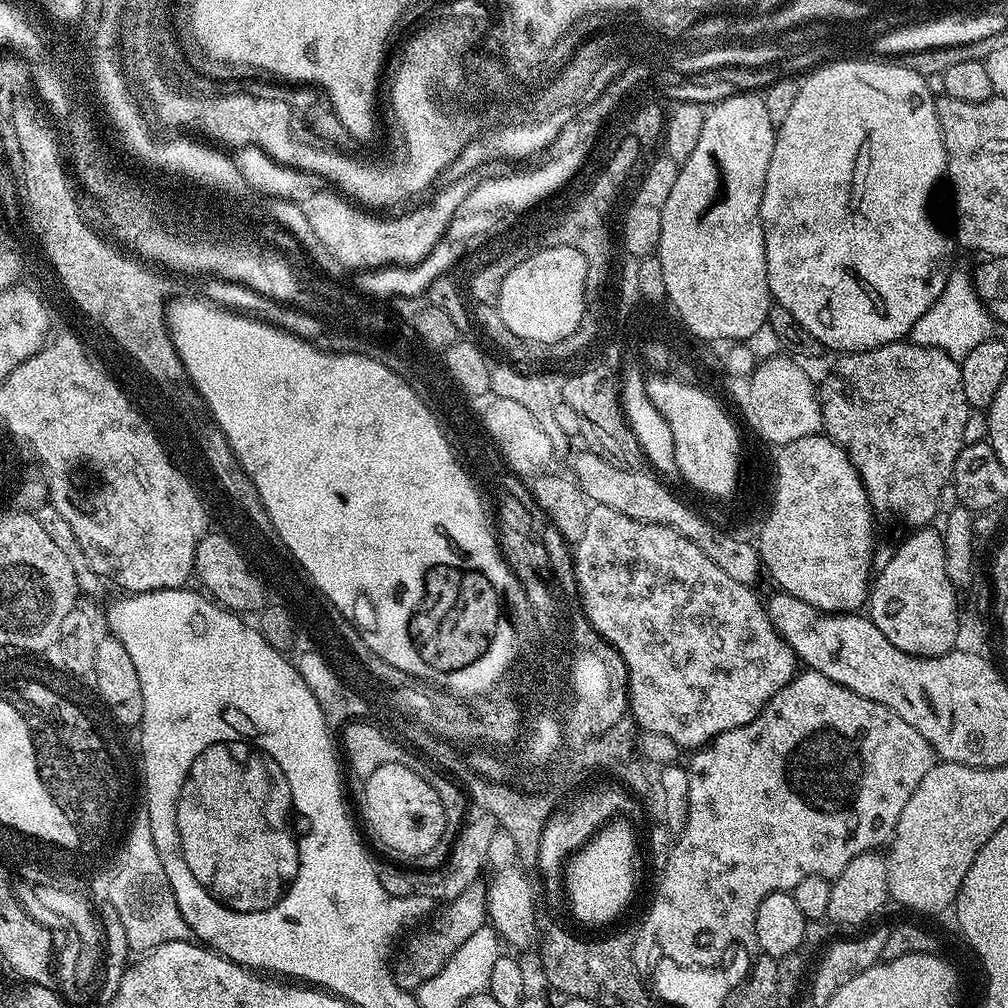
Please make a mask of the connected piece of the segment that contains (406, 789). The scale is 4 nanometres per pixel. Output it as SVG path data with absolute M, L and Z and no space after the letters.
M388 764L378 767L363 781L360 812L368 823L368 832L384 848L400 856L418 858L446 834L446 818L440 793L417 769Z

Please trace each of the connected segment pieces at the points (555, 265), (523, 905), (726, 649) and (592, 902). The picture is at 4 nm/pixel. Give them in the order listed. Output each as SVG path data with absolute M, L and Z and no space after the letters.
M538 247L535 251L531 251L524 260L518 262L516 266L508 274L505 281L502 282L500 299L498 301L498 309L501 314L502 322L510 330L514 330L514 334L518 334L520 338L534 339L541 346L552 346L557 342L564 342L576 327L583 325L586 320L585 313L582 310L582 294L586 290L587 278L587 262L582 253L577 250L558 249L558 254L545 254Z
M496 834L491 837L487 863L496 873L492 876L492 882L490 881L487 885L487 919L490 921L491 927L495 928L496 935L507 947L509 944L512 948L528 948L532 943L533 947L538 940L538 932L536 936L536 900L538 904L538 896L537 893L536 896L532 893L532 884L528 881L527 874L516 865L516 852L518 852L518 845L512 836Z
M602 504L589 507L586 530L582 538L574 544L574 569L579 607L588 617L593 629L612 645L625 664L625 670L628 672L627 699L630 701L630 711L635 723L645 733L664 736L669 745L677 744L680 748L688 748L687 750L699 750L715 736L734 730L738 726L746 726L768 705L768 700L774 698L778 690L782 690L782 686L789 684L798 675L798 661L794 650L778 635L776 627L768 617L765 603L752 593L753 589L730 578L730 575L716 566L690 538L684 537L668 525L636 521Z
M616 818L605 824L601 831L602 836L593 836L583 848L572 853L564 870L563 891L566 896L568 892L568 904L573 914L584 924L608 924L623 908L627 909L632 904L628 898L632 885L632 848L635 845L635 840L631 838L631 823Z

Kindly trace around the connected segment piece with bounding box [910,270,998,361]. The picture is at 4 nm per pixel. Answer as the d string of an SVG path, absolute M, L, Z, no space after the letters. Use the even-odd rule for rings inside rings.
M953 270L949 272L946 286L934 302L934 306L930 306L930 310L926 310L926 314L922 314L918 322L914 322L910 340L918 346L942 350L950 354L950 358L962 361L966 354L970 354L970 350L974 350L974 346L978 346L984 340L993 339L995 332L992 331L995 328L998 328L998 324L980 300L973 277L968 272L966 274Z

